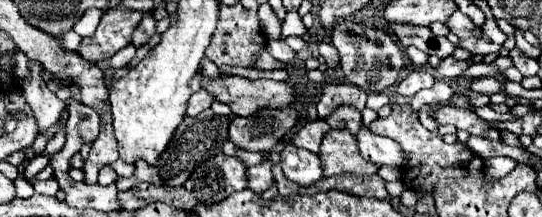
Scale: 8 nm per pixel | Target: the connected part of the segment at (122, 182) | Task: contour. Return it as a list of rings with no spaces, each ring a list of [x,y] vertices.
[[[184,117],[182,123],[178,125],[170,145],[166,147],[166,151],[160,155],[160,159],[150,165],[148,161],[140,159],[140,163],[136,163],[136,169],[134,169],[134,175],[132,177],[118,177],[116,179],[116,187],[118,189],[130,189],[134,187],[136,183],[154,183],[154,185],[160,185],[164,183],[164,179],[160,177],[160,171],[162,173],[178,173],[174,177],[174,181],[170,181],[170,185],[184,185],[186,179],[192,175],[192,171],[196,167],[200,167],[206,159],[214,157],[214,155],[220,155],[222,153],[222,143],[228,139],[228,125],[230,125],[230,117],[210,117],[210,119],[198,119],[198,117]]]

